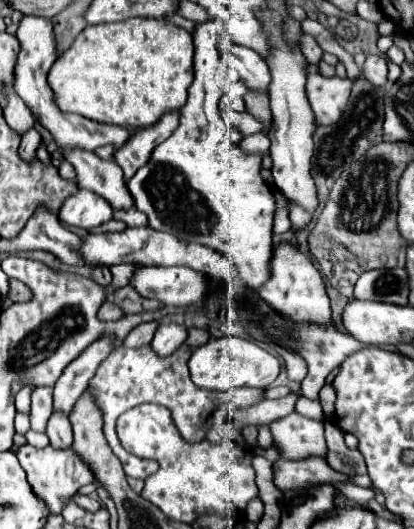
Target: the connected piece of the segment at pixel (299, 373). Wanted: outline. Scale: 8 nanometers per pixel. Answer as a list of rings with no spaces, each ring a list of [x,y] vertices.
[[[278,347],[276,351],[278,351],[278,355],[286,361],[288,379],[290,379],[290,381],[298,381],[298,383],[300,383],[300,381],[306,377],[306,373],[308,373],[306,361],[304,361],[304,359],[300,359],[300,355],[298,355],[298,353],[294,353],[294,351],[286,349],[286,347]]]

